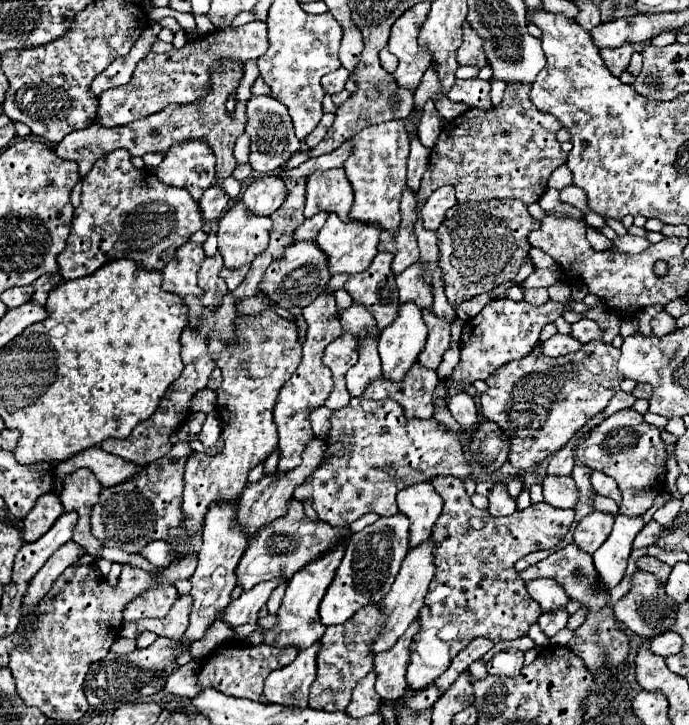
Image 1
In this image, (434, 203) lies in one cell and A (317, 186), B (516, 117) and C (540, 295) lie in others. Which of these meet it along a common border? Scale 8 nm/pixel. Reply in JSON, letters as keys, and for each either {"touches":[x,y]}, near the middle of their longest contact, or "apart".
{"A":"apart","B":{"touches":[440,187]},"C":"apart"}

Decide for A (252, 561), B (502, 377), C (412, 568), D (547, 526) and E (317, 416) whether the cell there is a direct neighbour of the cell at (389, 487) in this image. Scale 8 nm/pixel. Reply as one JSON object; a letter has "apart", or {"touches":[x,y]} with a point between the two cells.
{"A":{"touches":[332,525]},"B":"apart","C":"apart","D":{"touches":[449,475]},"E":{"touches":[329,425]}}

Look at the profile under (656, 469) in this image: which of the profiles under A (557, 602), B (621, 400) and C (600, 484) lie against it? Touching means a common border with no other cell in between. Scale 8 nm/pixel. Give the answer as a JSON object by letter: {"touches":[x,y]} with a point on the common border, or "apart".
{"A":"apart","B":{"touches":[617,411]},"C":{"touches":[614,480]}}

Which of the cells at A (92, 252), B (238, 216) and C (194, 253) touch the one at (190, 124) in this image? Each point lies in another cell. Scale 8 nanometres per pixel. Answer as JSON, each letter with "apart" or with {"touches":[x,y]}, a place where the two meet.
{"A":{"touches":[107,153]},"B":"apart","C":"apart"}

